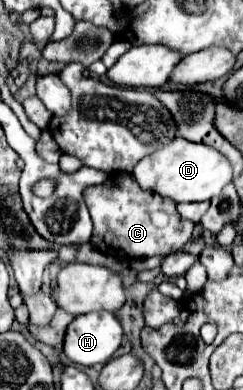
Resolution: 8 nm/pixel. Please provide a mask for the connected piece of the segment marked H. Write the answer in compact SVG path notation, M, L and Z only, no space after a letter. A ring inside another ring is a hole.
M109 311L77 315L67 327L63 353L77 365L105 365L119 349L123 329L119 319Z

